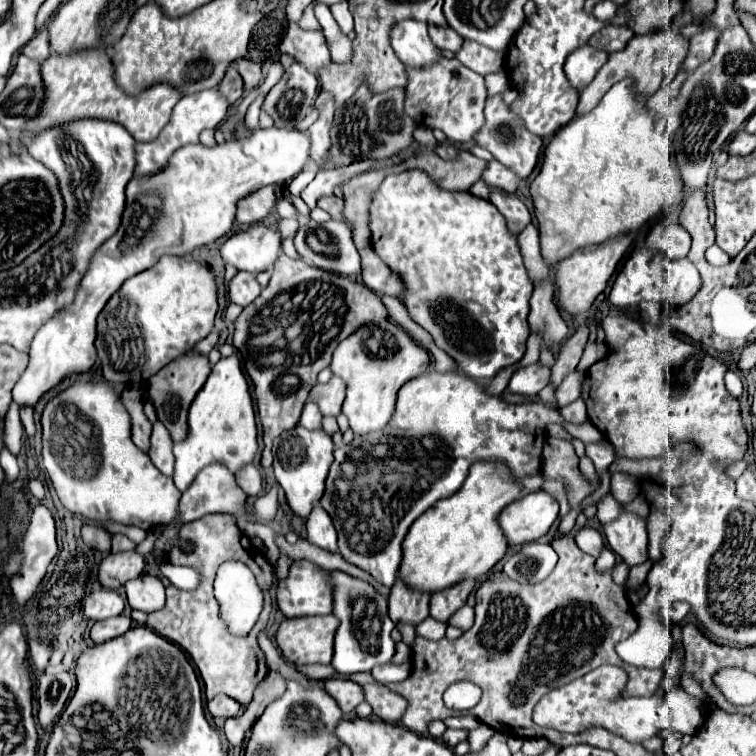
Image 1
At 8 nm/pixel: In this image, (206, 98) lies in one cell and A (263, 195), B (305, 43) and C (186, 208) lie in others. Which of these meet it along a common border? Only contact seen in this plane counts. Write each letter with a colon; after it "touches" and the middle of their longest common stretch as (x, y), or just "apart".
A: apart
B: apart
C: touches (167, 161)

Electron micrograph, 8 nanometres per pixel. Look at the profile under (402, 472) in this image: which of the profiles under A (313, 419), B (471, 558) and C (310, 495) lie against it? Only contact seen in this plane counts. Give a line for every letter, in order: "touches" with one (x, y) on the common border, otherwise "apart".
A: apart
B: touches (455, 493)
C: touches (328, 474)

